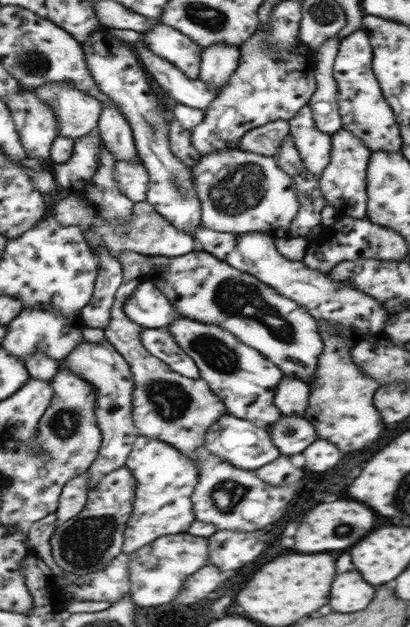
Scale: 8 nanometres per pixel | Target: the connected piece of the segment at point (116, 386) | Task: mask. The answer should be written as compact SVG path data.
M102 341L102 343L80 343L58 362L59 368L60 362L67 365L73 374L75 373L95 387L95 422L96 427L101 431L102 441L96 459L87 469L87 473L89 473L87 489L90 490L95 487L102 477L125 465L132 449L131 445L137 440L139 433L137 433L132 419L134 380L128 362L107 341Z

